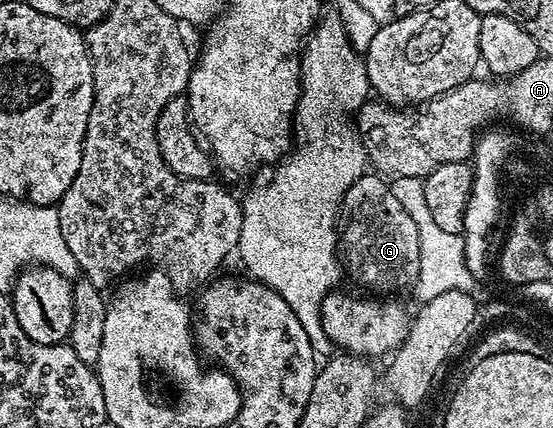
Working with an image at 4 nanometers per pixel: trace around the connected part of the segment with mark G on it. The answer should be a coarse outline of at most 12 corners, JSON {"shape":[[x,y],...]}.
{"shape":[[383,175],[340,203],[343,271],[384,298],[415,289],[418,226]]}

